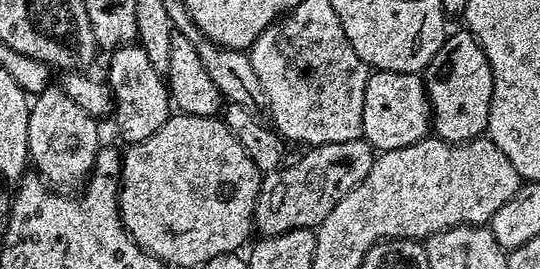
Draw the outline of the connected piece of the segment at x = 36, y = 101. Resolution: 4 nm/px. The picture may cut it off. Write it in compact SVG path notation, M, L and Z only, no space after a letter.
M48 86L35 93L28 110L28 159L31 167L49 185L79 185L91 173L96 154L102 147L100 128L96 124L99 124L97 117L82 110L59 86Z

